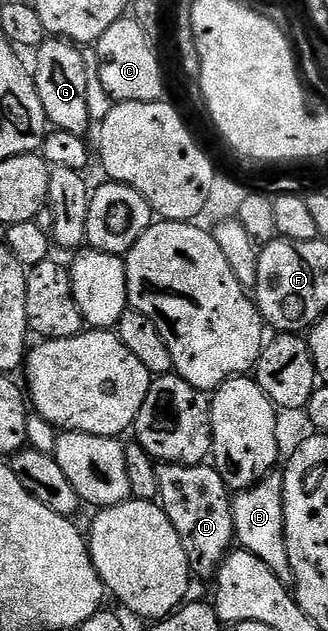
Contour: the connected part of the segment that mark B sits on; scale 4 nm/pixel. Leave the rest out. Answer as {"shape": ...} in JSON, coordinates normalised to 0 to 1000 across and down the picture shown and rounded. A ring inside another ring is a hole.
{"shape":[[[826,750],[750,778],[723,780],[707,791],[713,805],[713,851],[735,872],[768,876],[768,883],[793,883],[854,921],[884,927],[896,922],[890,895],[878,889],[878,864],[872,862],[872,840],[866,838],[866,769],[860,754]]]}

